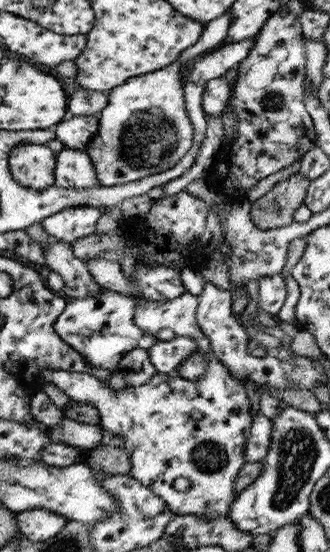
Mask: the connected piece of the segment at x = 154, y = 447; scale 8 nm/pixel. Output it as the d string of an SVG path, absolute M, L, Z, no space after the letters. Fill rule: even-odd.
M186 293L180 298L164 304L154 304L152 301L144 299L138 304L135 312L135 323L147 335L157 335L161 329L171 329L176 336L188 337L196 341L197 352L206 357L206 365L208 365L206 372L198 380L163 378L160 373L156 373L144 385L127 386L124 390L115 391L109 389L108 381L100 381L92 373L46 369L43 374L43 383L45 386L50 386L52 383L52 385L60 387L64 394L70 395L71 400L98 408L99 427L123 437L124 442L121 446L131 457L132 467L129 474L163 498L175 514L198 514L204 518L214 518L229 514L232 503L235 503L236 496L238 496L234 495L234 480L236 480L240 468L247 461L247 441L251 437L252 415L250 415L250 401L248 401L244 385L232 376L231 370L212 352L211 341L199 327L196 320L198 304L197 296ZM176 479L188 479L187 490L176 490L174 487Z

